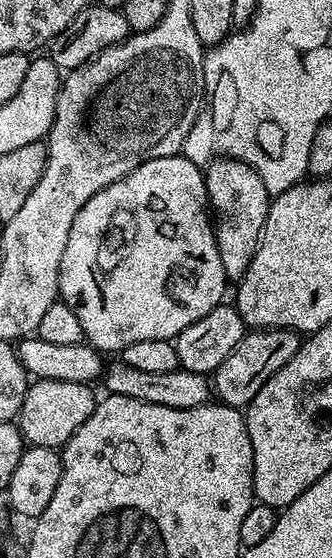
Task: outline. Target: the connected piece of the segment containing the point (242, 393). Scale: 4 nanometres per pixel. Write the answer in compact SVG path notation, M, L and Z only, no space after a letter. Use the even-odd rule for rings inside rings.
M251 329L244 332L241 343L229 351L229 359L213 374L213 393L222 404L242 410L265 387L265 383L293 359L301 344L300 334L291 329Z

